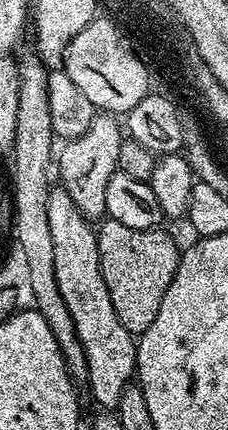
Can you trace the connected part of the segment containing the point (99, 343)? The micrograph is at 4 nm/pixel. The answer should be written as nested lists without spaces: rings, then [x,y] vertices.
[[[53,189],[49,193],[47,212],[49,237],[53,237],[53,269],[57,277],[57,289],[61,289],[61,297],[65,297],[69,317],[73,317],[75,332],[85,349],[86,386],[91,387],[91,395],[99,402],[100,408],[115,409],[137,371],[136,340],[127,332],[125,325],[117,321],[109,289],[105,289],[96,228],[77,210],[73,197],[69,197],[69,193],[62,189]]]

